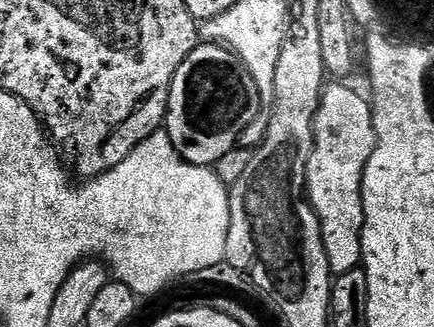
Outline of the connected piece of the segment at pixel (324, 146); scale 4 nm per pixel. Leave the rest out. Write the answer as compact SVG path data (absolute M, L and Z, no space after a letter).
M347 84L331 85L324 89L319 110L315 114L315 147L307 165L307 197L311 199L311 207L319 217L329 268L332 275L338 276L360 269L363 260L363 173L369 164L369 156L373 156L375 151L375 125L370 101L364 95L362 98Z

